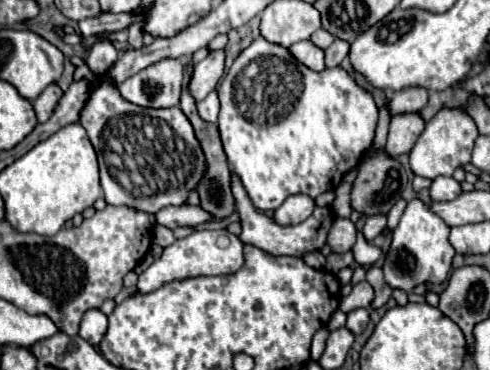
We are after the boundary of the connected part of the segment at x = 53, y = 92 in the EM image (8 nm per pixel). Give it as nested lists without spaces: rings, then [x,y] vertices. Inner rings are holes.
[[[53,83],[37,99],[33,99],[33,107],[35,107],[39,123],[45,123],[53,115],[53,111],[55,111],[61,97],[63,97],[63,91]]]

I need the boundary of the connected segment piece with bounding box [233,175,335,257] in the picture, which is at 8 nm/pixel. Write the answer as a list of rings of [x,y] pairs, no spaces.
[[[233,175],[233,195],[235,195],[235,201],[237,201],[237,213],[241,215],[241,241],[243,243],[249,243],[249,245],[255,245],[259,249],[263,249],[265,253],[269,255],[289,255],[289,257],[303,257],[305,253],[309,251],[319,251],[325,243],[327,243],[327,231],[331,229],[331,223],[335,219],[333,211],[329,207],[317,207],[303,223],[299,225],[289,225],[289,227],[281,227],[277,225],[271,217],[259,213],[251,199],[247,197],[241,181],[237,175]]]

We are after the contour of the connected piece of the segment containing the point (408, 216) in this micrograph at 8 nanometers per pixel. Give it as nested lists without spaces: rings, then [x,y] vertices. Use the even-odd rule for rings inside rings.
[[[413,199],[405,207],[399,225],[393,229],[393,241],[383,263],[385,283],[391,289],[401,289],[405,293],[411,293],[421,283],[439,285],[449,275],[453,255],[455,249],[449,243],[449,227],[443,223],[443,219],[429,211],[427,203]]]

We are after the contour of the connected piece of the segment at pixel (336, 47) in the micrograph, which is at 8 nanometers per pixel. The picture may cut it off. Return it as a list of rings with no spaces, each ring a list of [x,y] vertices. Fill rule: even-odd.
[[[335,39],[333,45],[325,51],[325,69],[331,69],[331,67],[337,67],[349,53],[349,43],[347,41],[341,41],[341,39]]]

